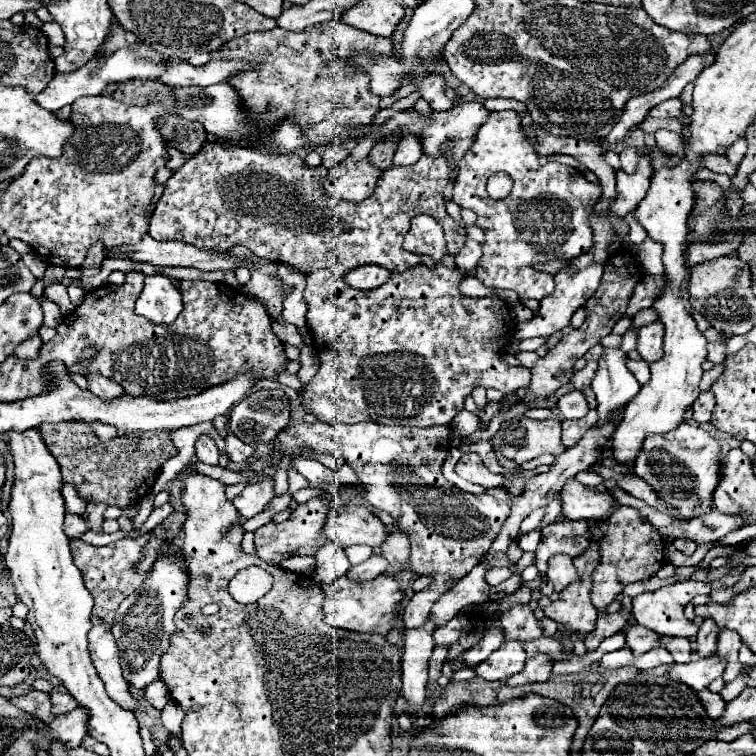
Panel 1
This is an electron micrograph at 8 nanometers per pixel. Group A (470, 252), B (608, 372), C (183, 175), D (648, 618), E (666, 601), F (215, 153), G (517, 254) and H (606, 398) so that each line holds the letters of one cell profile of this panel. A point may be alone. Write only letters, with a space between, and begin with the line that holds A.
A
B H
C F
D E
G

